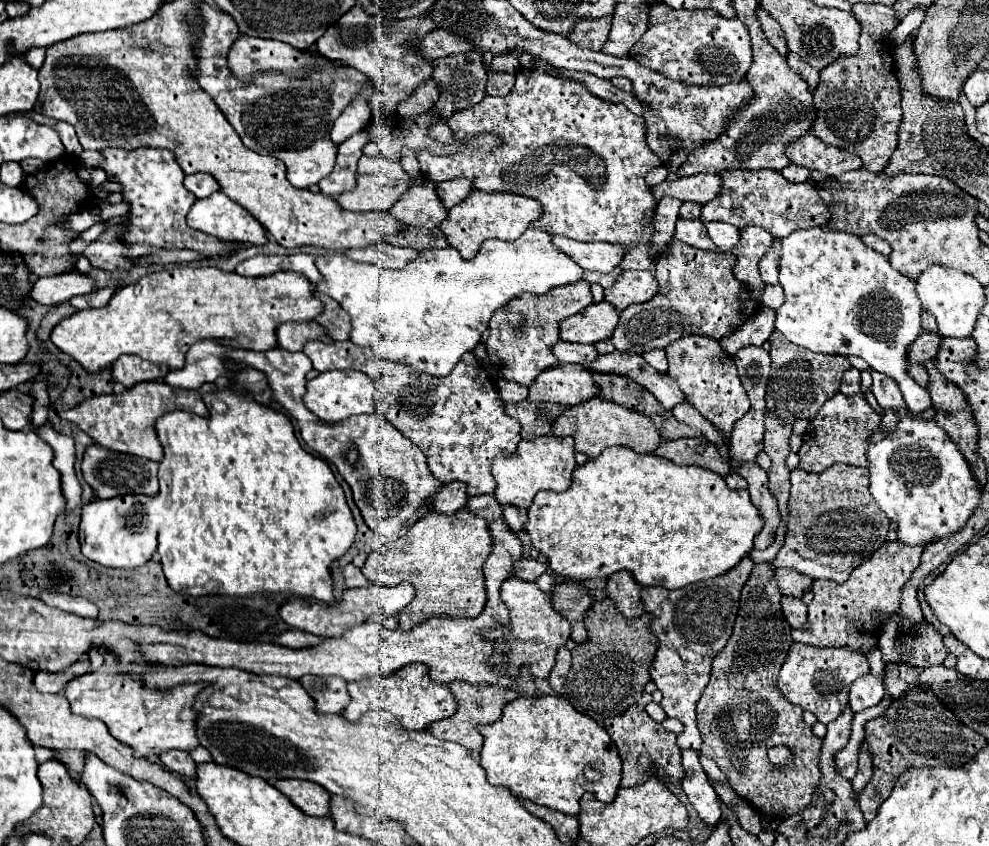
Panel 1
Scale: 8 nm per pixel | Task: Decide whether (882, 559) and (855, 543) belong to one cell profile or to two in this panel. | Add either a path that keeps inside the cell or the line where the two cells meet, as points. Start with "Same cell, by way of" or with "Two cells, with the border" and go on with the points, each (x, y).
Two cells, with the border (813, 580), (829, 579), (836, 583), (845, 583), (852, 574), (852, 571), (871, 558), (872, 554), (887, 541)

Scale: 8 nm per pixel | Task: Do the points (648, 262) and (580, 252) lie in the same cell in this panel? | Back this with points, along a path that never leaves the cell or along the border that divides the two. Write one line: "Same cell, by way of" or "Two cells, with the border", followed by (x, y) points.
Two cells, with the border (551, 234), (565, 235), (570, 237), (570, 239), (576, 239), (576, 241), (611, 242), (612, 247), (622, 246), (625, 249), (625, 253), (618, 267)

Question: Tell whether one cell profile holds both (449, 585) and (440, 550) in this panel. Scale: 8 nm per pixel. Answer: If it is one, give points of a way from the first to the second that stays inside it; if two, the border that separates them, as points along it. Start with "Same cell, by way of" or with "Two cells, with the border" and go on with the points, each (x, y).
Same cell, by way of (440, 575)

